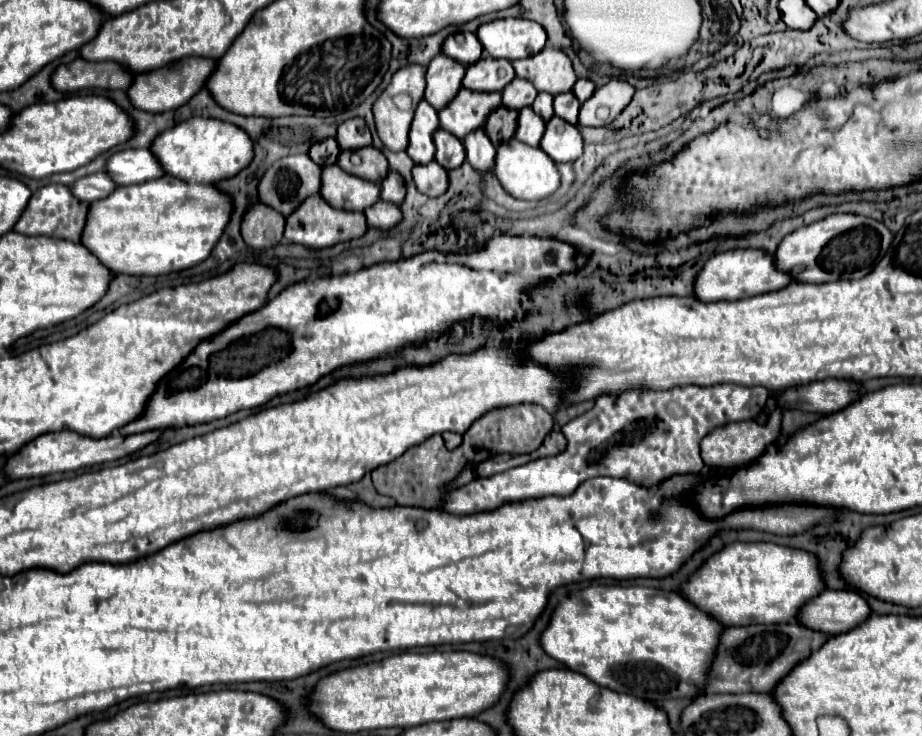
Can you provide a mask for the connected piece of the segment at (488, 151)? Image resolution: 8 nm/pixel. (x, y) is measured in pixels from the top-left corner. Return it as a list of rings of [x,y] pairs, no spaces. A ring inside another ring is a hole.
[[[472,132],[468,140],[464,140],[466,148],[466,160],[472,164],[478,172],[492,172],[494,170],[494,158],[496,158],[496,146],[484,136],[484,132]]]

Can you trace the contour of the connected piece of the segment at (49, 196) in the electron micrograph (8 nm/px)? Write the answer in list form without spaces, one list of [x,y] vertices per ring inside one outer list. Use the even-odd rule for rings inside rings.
[[[48,184],[44,188],[40,188],[38,192],[32,194],[24,214],[20,216],[20,220],[16,222],[16,232],[26,234],[26,236],[56,236],[56,238],[64,238],[64,240],[82,240],[82,230],[86,226],[86,218],[88,218],[88,210],[90,204],[78,200],[76,196],[72,196],[68,186],[62,184]]]

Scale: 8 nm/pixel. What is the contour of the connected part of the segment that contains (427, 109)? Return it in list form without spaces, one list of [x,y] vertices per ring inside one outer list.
[[[422,100],[414,114],[410,128],[410,144],[406,148],[406,152],[416,164],[428,164],[434,160],[434,150],[436,150],[434,132],[438,128],[440,128],[438,112],[426,100]]]

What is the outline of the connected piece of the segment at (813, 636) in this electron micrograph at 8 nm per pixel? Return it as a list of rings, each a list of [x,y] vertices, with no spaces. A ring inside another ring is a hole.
[[[800,622],[790,624],[752,624],[734,626],[724,630],[720,638],[720,648],[716,650],[716,662],[712,664],[712,684],[706,694],[724,692],[768,692],[778,686],[800,662],[810,658],[812,652],[820,650],[830,634],[806,628]]]

